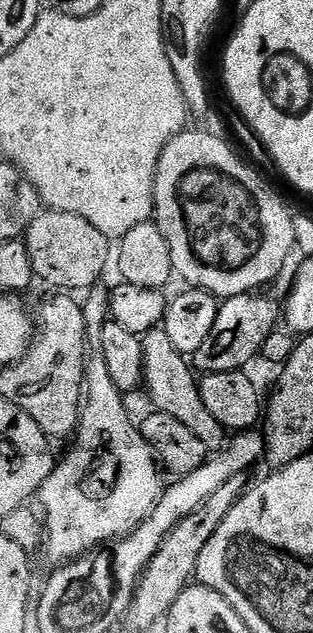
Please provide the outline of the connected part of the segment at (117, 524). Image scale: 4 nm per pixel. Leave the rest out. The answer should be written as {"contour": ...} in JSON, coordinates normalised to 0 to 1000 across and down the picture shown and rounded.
{"contour":[[[307,450],[288,455],[278,469],[278,479],[262,480],[278,515],[278,575],[265,591],[272,629],[259,637],[252,673],[233,689],[240,701],[192,725],[185,720],[163,752],[137,761],[118,784],[121,793],[137,793],[144,872],[176,893],[259,883],[435,839],[476,810],[489,810],[527,774],[524,746],[457,694],[435,664],[431,668],[419,664],[393,638],[396,619],[380,618],[348,592],[326,542],[329,517],[355,498],[345,455]]]}

